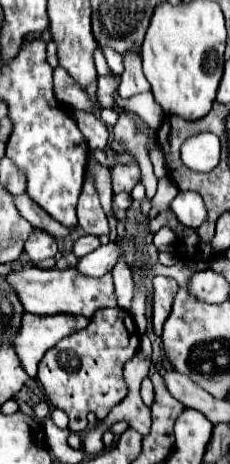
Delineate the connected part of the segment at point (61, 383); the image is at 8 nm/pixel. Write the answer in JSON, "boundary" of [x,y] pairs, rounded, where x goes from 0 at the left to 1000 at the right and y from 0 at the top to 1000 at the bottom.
{"boundary":[[[500,662],[500,666],[422,666],[370,709],[309,718],[300,726],[265,731],[239,748],[222,748],[196,761],[196,769],[170,778],[161,817],[196,834],[196,851],[222,864],[222,873],[291,890],[300,925],[317,933],[343,933],[378,920],[378,890],[404,886],[422,894],[422,903],[448,907],[474,894],[474,886],[517,864],[535,864],[535,856],[552,851],[552,834],[535,821],[535,782],[561,769],[578,769],[596,761],[596,752],[604,752],[604,713],[587,705],[578,679],[543,666]]]}

